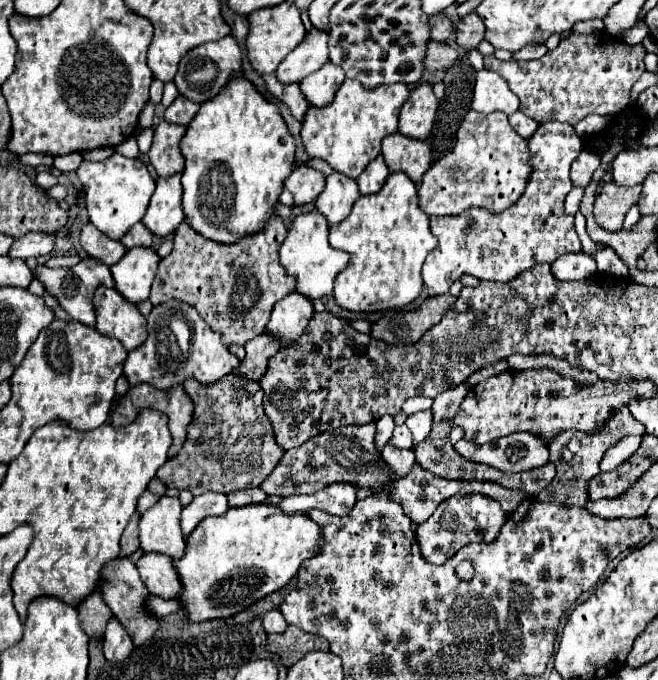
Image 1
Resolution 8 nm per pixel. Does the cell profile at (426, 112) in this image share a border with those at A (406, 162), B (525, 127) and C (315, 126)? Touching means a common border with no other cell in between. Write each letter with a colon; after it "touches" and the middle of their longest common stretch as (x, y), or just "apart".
A: touches (410, 137)
B: apart
C: touches (400, 110)

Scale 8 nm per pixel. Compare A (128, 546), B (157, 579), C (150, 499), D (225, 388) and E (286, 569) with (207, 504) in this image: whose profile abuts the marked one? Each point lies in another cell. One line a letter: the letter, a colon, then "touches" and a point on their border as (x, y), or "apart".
A: apart
B: apart
C: apart
D: touches (211, 491)
E: touches (206, 517)

